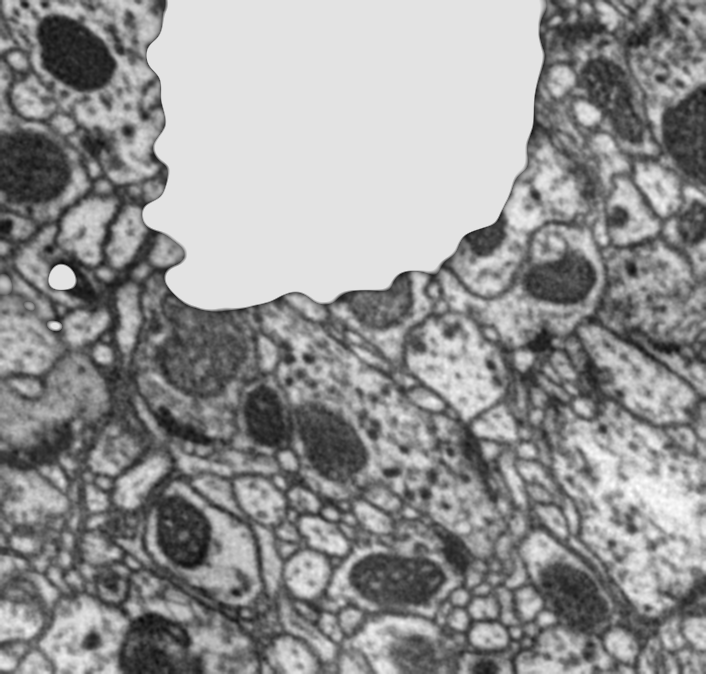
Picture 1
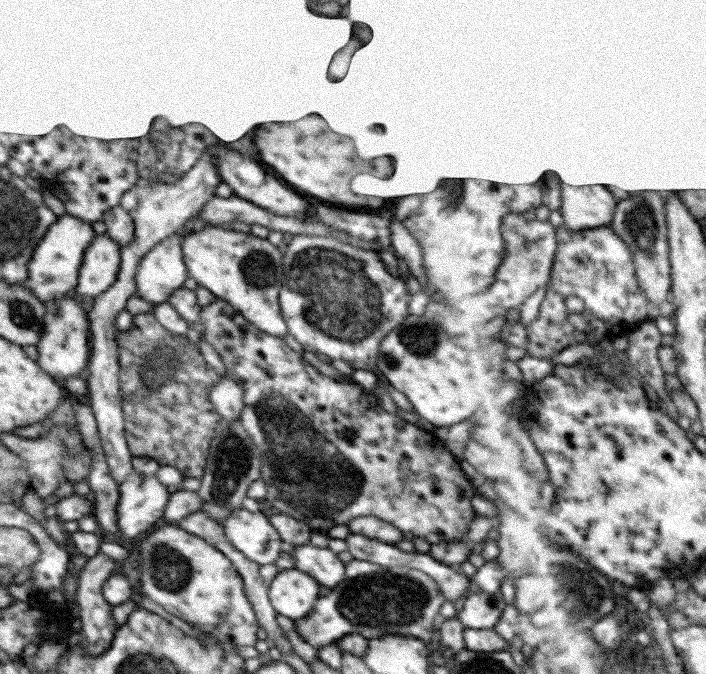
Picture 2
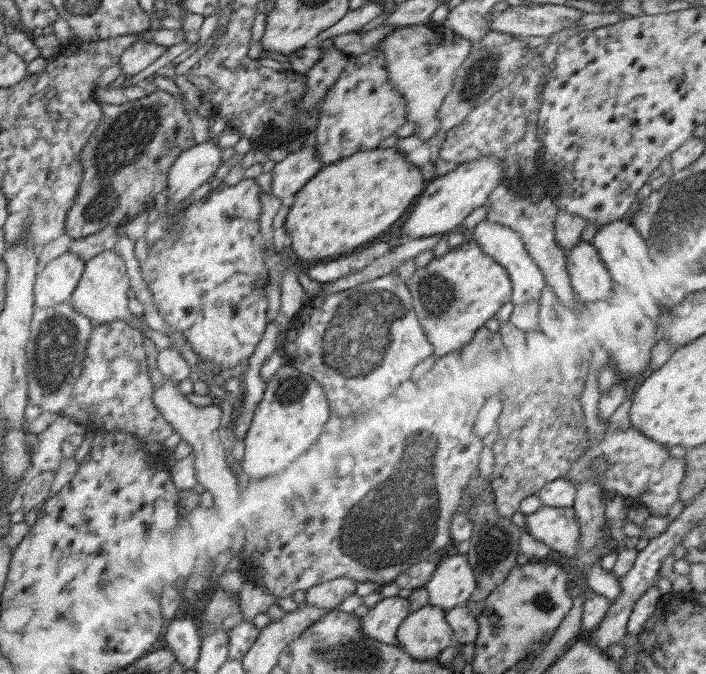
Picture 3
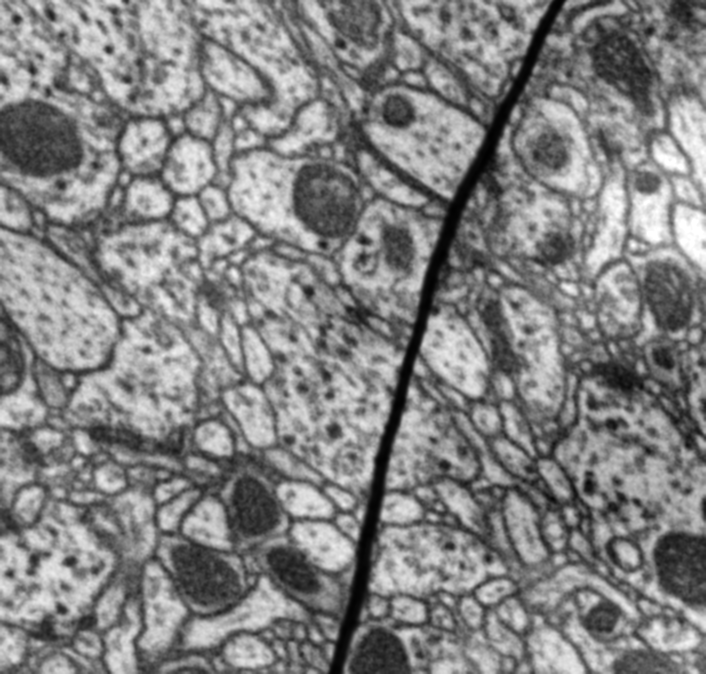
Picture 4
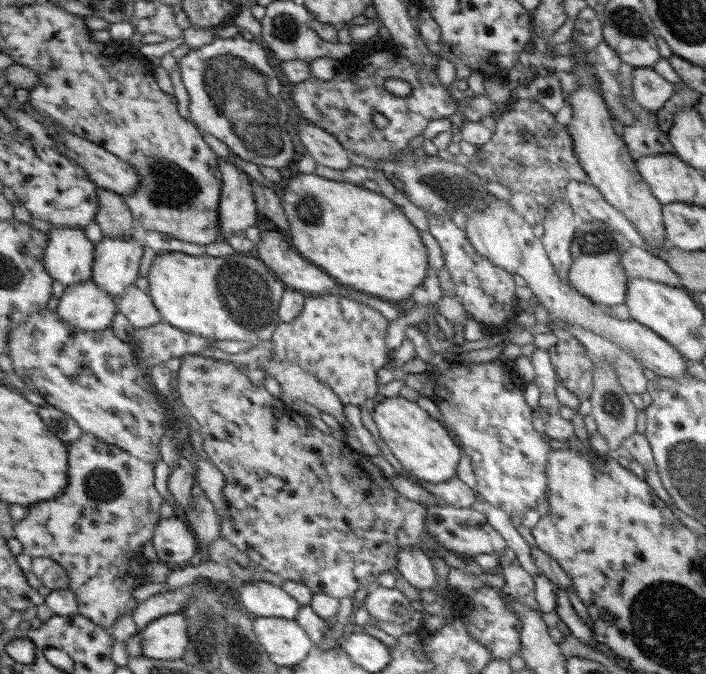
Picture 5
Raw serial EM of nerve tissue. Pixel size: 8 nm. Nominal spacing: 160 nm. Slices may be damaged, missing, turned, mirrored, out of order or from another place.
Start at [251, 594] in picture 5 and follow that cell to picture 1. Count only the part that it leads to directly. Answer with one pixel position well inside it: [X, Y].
[259, 498]

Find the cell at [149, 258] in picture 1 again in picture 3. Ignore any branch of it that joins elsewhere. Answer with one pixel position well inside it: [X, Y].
[504, 246]

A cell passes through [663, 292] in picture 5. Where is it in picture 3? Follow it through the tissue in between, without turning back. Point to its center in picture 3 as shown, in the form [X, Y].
[55, 282]

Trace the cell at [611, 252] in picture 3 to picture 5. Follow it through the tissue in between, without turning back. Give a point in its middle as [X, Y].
[70, 258]

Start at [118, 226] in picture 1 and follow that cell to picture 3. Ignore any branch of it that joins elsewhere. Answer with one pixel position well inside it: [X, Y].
[587, 278]

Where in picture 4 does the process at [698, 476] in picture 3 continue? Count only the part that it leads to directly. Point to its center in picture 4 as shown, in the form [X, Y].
[53, 390]

